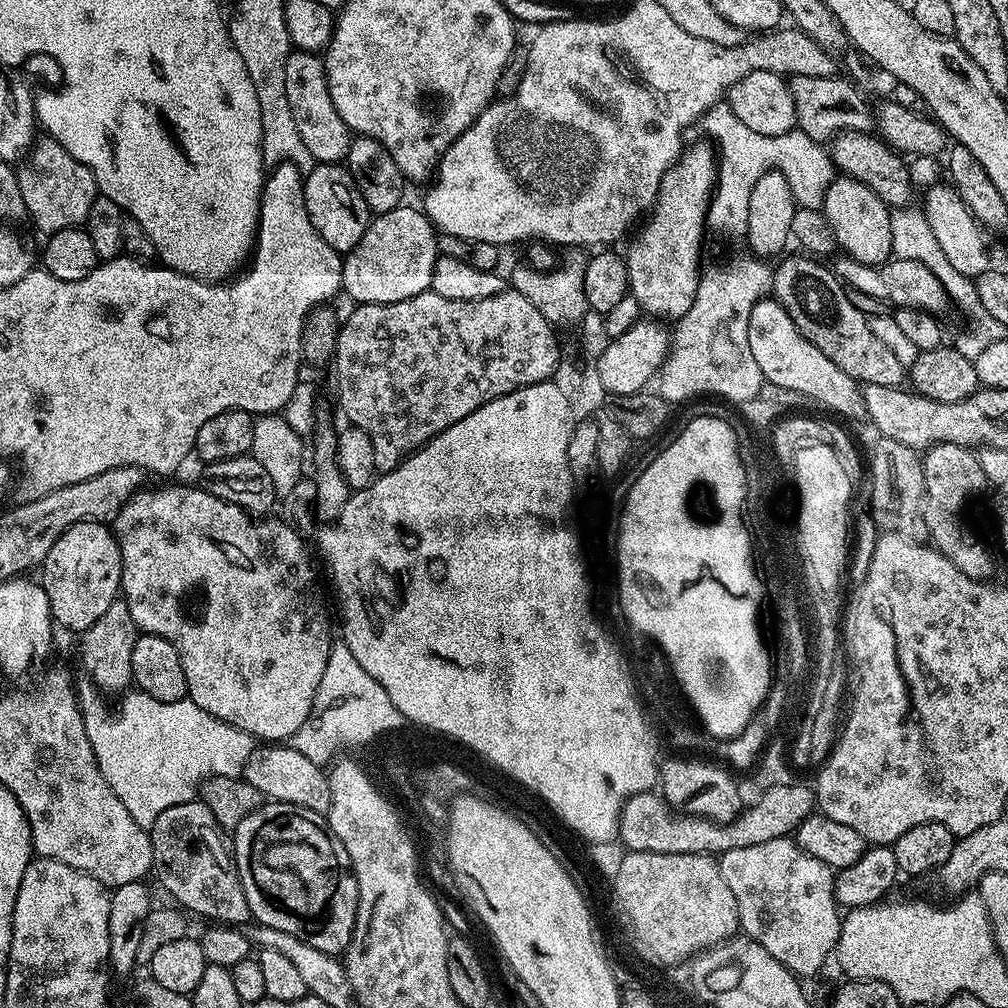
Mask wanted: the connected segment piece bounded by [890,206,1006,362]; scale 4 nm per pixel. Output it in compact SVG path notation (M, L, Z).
M905 206L892 208L891 213L890 238L892 239L893 257L898 260L922 262L922 266L926 266L926 270L930 270L934 278L942 282L949 301L955 307L957 304L972 319L972 325L957 340L954 340L954 346L959 352L966 354L966 358L970 358L973 362L976 361L978 354L982 354L982 350L986 350L990 342L1005 339L1006 329L1002 326L1002 322L994 319L982 306L982 302L978 299L975 279L966 274L958 274L957 268L950 263L950 258L946 258L942 246L938 246L938 238L934 236L934 230L930 230L930 222L925 218L923 211L914 206Z

